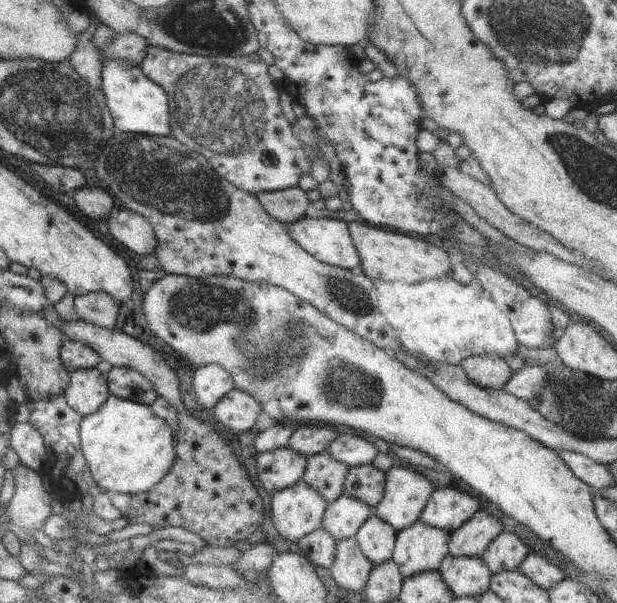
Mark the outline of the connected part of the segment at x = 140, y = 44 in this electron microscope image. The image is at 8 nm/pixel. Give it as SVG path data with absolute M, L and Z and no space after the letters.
M135 32L118 34L113 41L99 50L102 61L107 59L125 59L133 66L139 66L147 55L149 43Z

